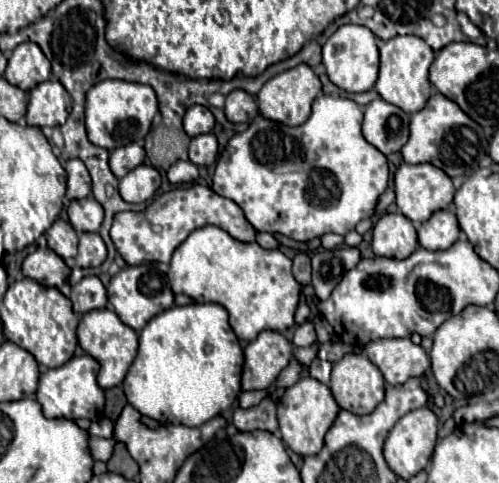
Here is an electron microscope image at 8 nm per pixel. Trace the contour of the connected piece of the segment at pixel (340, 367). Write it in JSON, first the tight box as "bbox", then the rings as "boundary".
{"bbox":[330,353,384,415],"boundary":[[[348,353],[332,365],[330,391],[340,405],[356,415],[368,415],[384,399],[384,377],[362,353]]]}

